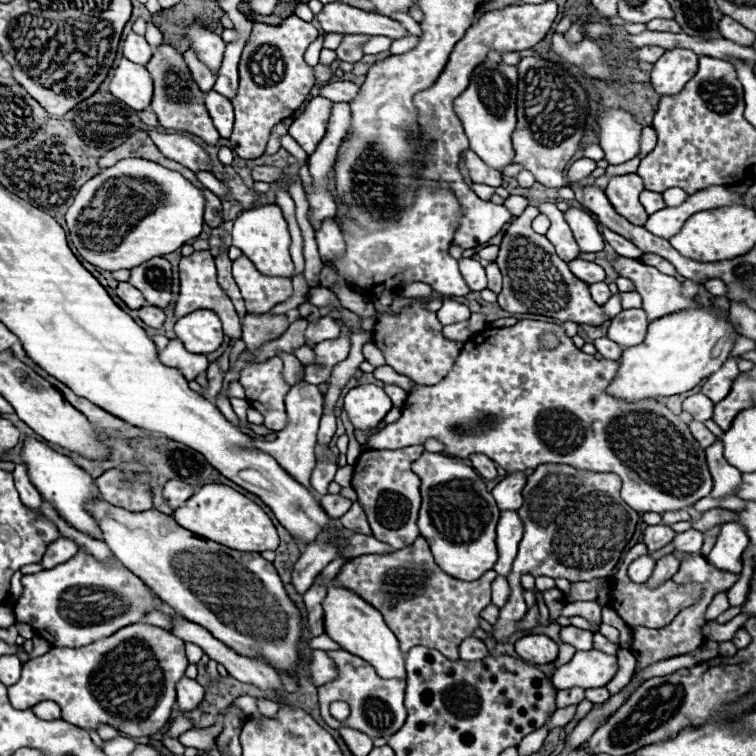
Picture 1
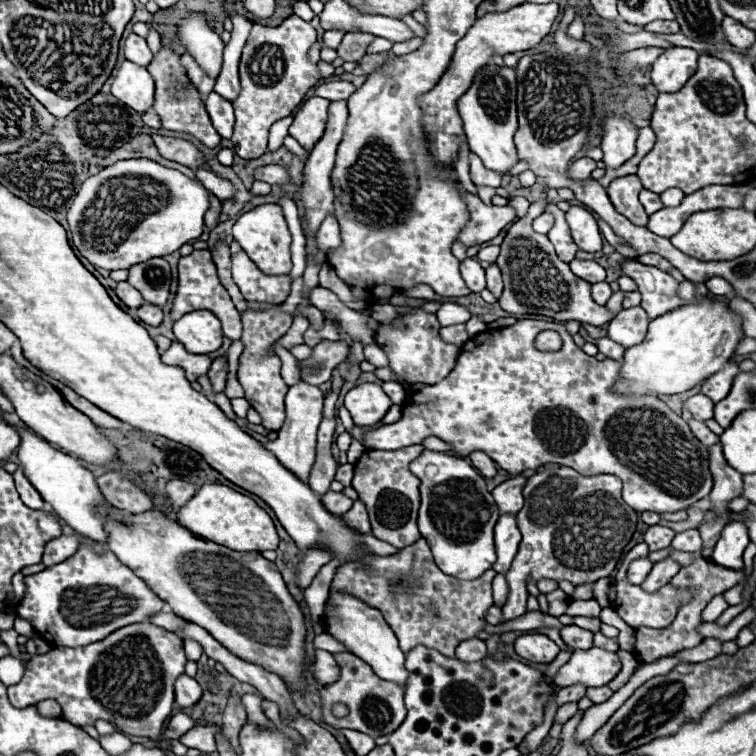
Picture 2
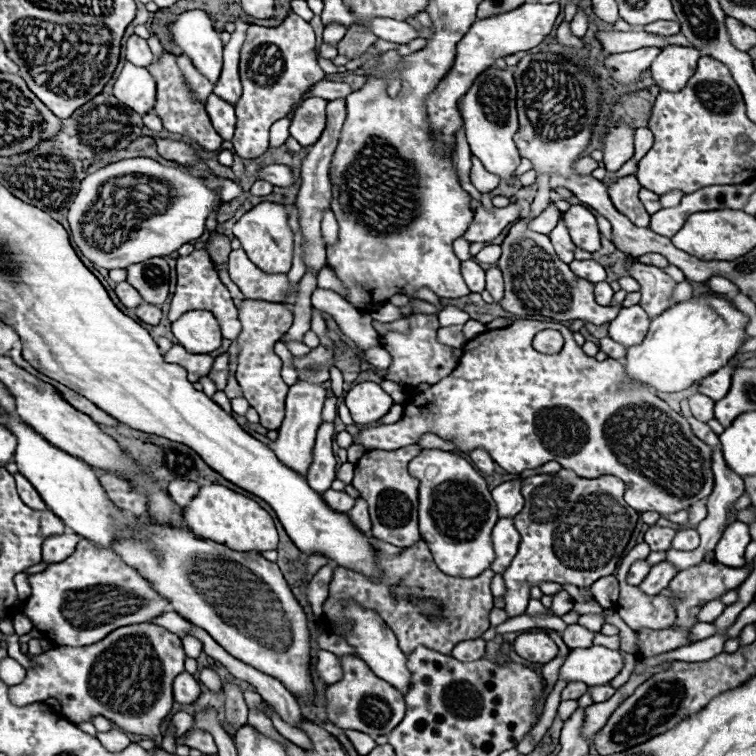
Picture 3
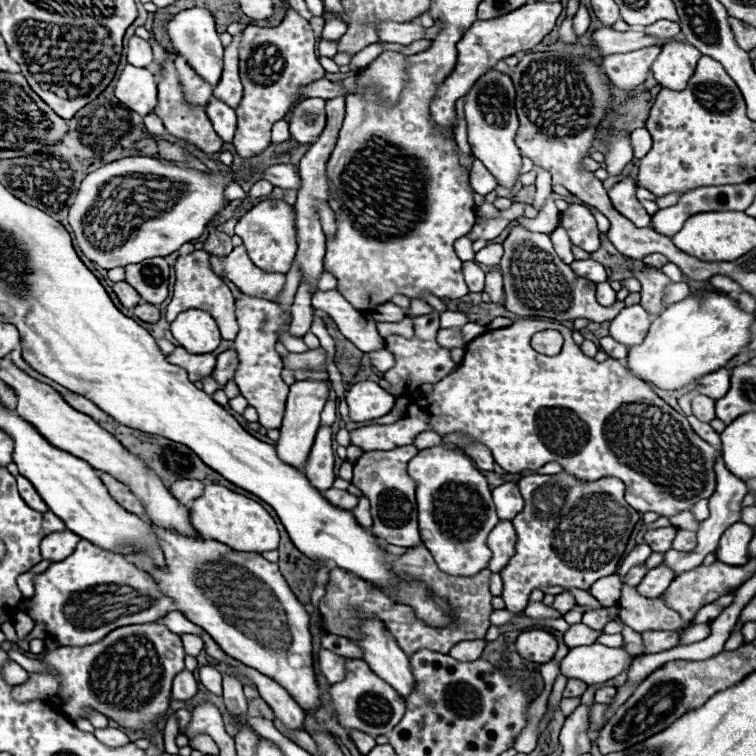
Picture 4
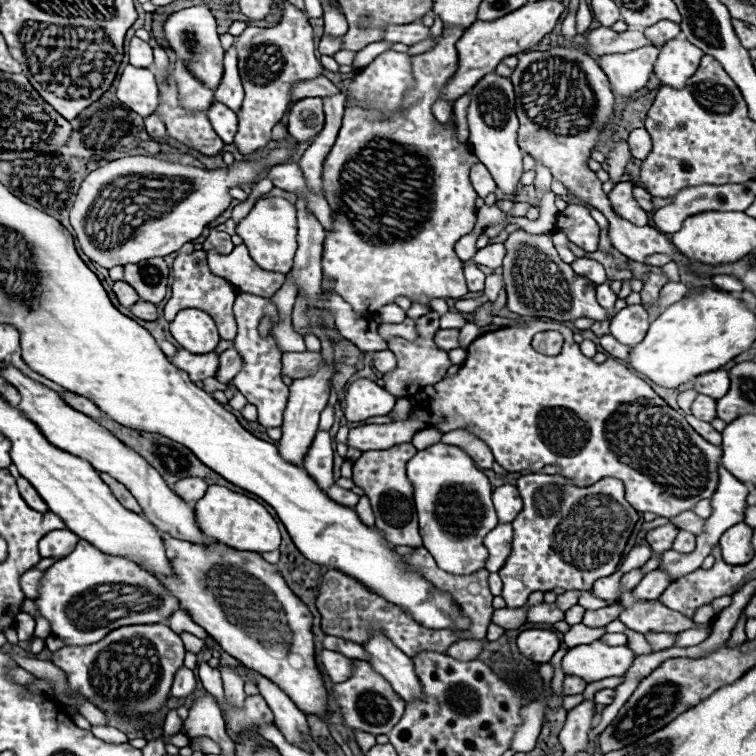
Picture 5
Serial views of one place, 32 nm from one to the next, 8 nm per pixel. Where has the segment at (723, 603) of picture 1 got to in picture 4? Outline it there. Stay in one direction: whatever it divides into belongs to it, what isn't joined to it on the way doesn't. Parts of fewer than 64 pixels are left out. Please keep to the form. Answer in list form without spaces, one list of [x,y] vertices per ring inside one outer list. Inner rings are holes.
[[[712,604],[702,606],[694,622],[696,622],[696,624],[710,624],[710,622],[712,622],[712,620],[714,620],[714,618],[720,614],[720,610],[722,610],[722,608],[718,608],[716,604],[714,604],[714,606],[712,606]]]

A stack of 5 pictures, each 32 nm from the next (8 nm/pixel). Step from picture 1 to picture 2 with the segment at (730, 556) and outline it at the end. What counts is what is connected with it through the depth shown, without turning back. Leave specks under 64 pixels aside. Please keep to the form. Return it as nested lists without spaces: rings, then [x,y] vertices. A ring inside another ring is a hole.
[[[730,522],[724,526],[722,536],[714,546],[712,562],[730,570],[740,570],[744,566],[742,554],[748,544],[748,528],[744,528],[742,522]]]

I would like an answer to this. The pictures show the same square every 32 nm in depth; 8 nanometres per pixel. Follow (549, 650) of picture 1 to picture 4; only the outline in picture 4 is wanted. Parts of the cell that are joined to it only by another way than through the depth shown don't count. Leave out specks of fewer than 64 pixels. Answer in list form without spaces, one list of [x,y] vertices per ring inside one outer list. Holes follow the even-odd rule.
[[[526,630],[516,638],[516,650],[520,656],[544,664],[550,662],[558,650],[554,634],[546,630]]]

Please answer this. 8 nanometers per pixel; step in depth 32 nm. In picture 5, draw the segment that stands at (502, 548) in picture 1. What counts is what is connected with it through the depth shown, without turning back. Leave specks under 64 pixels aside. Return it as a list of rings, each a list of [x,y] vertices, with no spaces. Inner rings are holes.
[[[498,524],[486,538],[484,546],[488,548],[486,558],[486,570],[498,572],[500,566],[504,566],[508,554],[512,552],[512,526],[510,524]]]

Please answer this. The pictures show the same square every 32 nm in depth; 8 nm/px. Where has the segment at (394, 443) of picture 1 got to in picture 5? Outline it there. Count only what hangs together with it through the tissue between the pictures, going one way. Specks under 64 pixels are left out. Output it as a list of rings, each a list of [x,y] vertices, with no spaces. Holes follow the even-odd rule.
[[[532,322],[526,326],[486,332],[468,346],[466,360],[458,374],[444,378],[434,388],[436,398],[418,402],[410,420],[352,428],[346,444],[362,452],[386,450],[396,444],[412,442],[412,436],[424,428],[438,428],[440,432],[464,428],[484,440],[496,462],[508,472],[540,472],[544,466],[552,464],[558,466],[558,474],[564,474],[564,478],[568,478],[574,486],[590,486],[600,478],[618,478],[626,486],[626,500],[632,508],[638,512],[652,512],[662,518],[674,518],[686,510],[694,510],[700,500],[712,498],[718,486],[722,448],[704,442],[704,438],[688,426],[684,416],[656,396],[654,390],[632,370],[616,362],[616,358],[608,358],[604,364],[596,364],[592,358],[586,358],[574,342],[574,332],[562,324]],[[542,330],[556,330],[564,336],[562,352],[558,356],[544,356],[532,350],[530,340]]]

